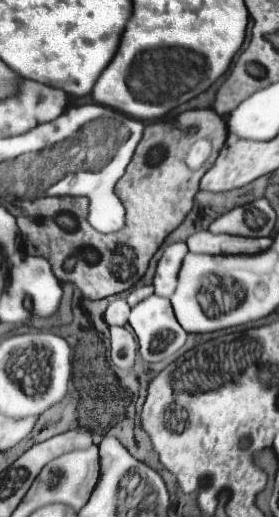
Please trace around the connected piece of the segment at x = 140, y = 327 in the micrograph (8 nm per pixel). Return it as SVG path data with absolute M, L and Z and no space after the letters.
M155 294L131 308L129 324L137 334L139 352L147 362L169 358L187 340L187 332L179 326L171 302Z

